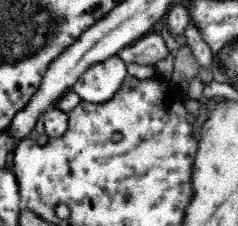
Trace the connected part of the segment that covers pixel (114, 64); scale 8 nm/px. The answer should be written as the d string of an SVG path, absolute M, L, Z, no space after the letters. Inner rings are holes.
M117 55L106 61L95 63L80 75L71 85L69 91L79 95L88 103L104 103L114 95L121 86L126 72L126 62Z

